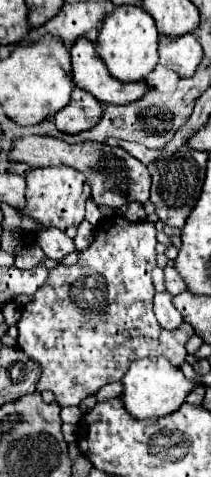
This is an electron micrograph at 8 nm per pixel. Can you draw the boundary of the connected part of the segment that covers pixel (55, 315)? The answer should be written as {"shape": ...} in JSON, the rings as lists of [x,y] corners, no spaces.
{"shape":[[[116,215],[113,219],[103,221],[95,231],[101,233],[95,233],[89,249],[79,253],[79,261],[75,265],[57,263],[57,269],[49,269],[49,281],[33,295],[33,301],[23,307],[23,315],[17,323],[19,349],[33,357],[43,371],[37,391],[53,391],[61,407],[79,405],[85,397],[97,393],[103,385],[119,381],[135,359],[165,357],[171,365],[179,367],[187,357],[185,343],[195,333],[187,322],[183,322],[177,331],[165,331],[155,319],[155,287],[151,283],[151,271],[157,265],[155,225],[151,221],[133,223]]]}

